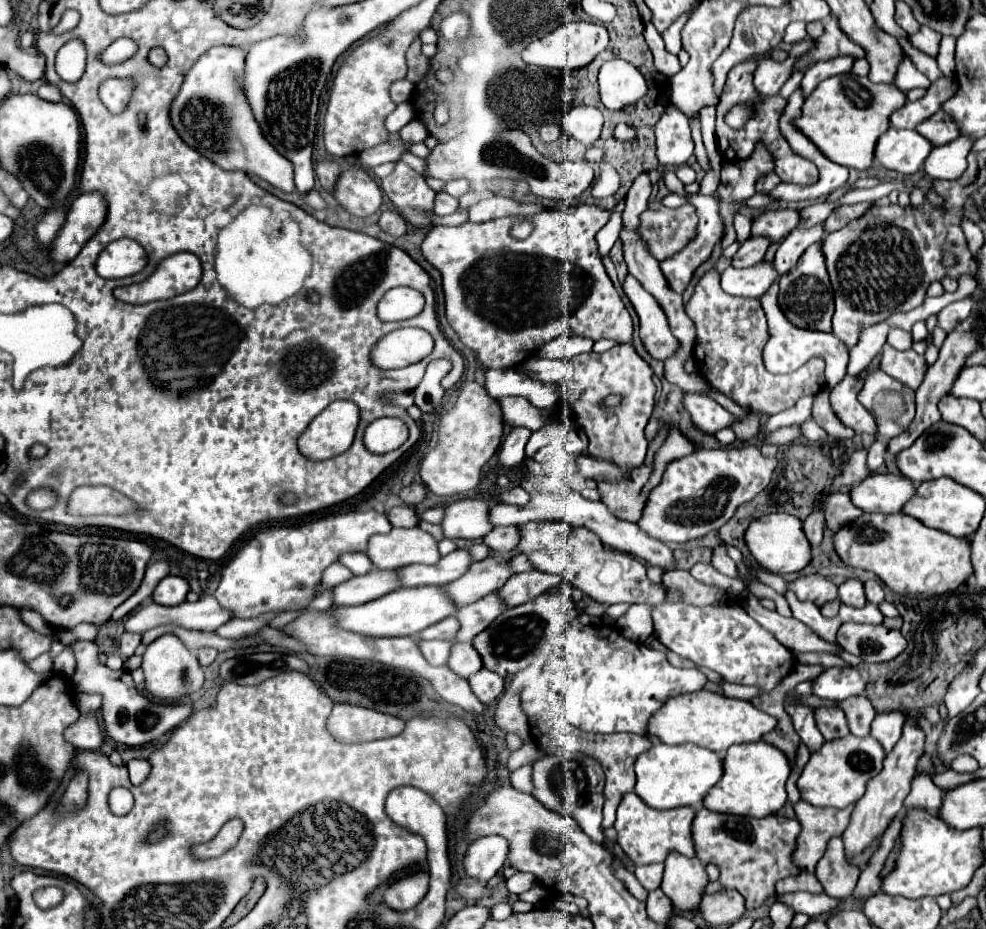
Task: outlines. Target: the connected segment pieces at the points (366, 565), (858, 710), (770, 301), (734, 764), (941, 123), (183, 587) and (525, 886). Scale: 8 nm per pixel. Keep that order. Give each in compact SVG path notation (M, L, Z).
M352 552L352 554L344 554L340 558L340 562L352 570L354 576L360 576L360 574L366 574L368 570L372 570L372 562L370 558L364 554L364 552Z
M854 696L844 702L840 702L840 708L844 710L848 718L850 732L856 736L868 736L870 734L870 722L874 720L874 706L864 696Z
M778 282L764 294L762 306L768 318L768 328L770 328L770 340L764 348L764 364L770 372L774 374L786 374L792 372L796 368L800 368L804 362L808 362L810 358L822 358L826 362L825 378L826 385L833 388L846 376L846 366L848 366L848 346L844 346L844 342L840 342L834 334L826 334L826 332L812 332L812 330L802 330L796 328L794 324L790 324L786 320L786 316L782 314L778 302L776 302L776 294L778 294Z
M750 742L728 748L724 758L724 778L704 798L704 806L714 812L764 818L776 814L786 804L786 780L790 762L782 750L768 742Z
M942 110L928 118L926 122L922 122L916 130L934 146L948 144L960 136L960 130L956 130L956 122L952 122L952 118L948 118L948 114L944 114Z
M166 576L154 590L152 598L162 606L176 606L186 600L186 594L190 592L190 584L186 578L180 576Z
M516 872L512 878L506 880L506 888L512 894L522 894L522 892L530 890L532 886L536 886L536 878L528 872Z

